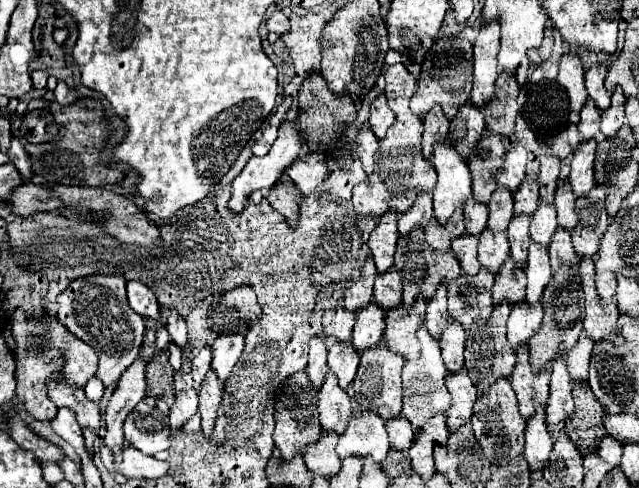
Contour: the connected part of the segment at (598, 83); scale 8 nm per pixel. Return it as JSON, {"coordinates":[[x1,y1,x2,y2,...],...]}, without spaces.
{"coordinates":[[600,64,596,68,590,68,586,72,586,92,588,92,588,98,596,104,596,108,600,112,606,112,610,108,610,92,606,92,604,88,604,78,606,78,606,66]]}

